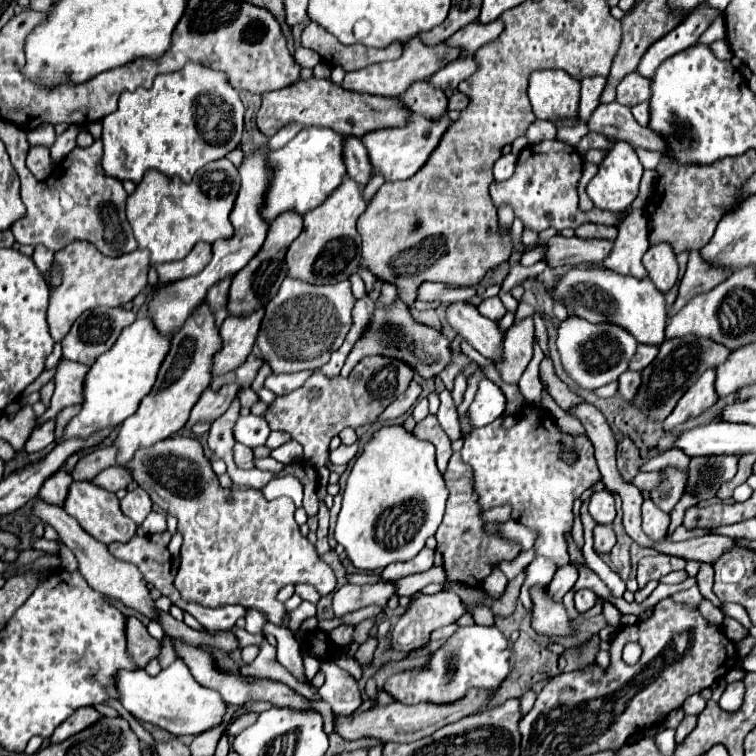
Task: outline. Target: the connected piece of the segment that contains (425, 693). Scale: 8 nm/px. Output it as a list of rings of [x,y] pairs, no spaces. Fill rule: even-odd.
[[[460,626],[452,638],[448,638],[426,664],[412,670],[392,674],[382,690],[402,704],[450,704],[466,696],[470,688],[482,688],[496,692],[510,674],[510,650],[504,634],[496,626]]]

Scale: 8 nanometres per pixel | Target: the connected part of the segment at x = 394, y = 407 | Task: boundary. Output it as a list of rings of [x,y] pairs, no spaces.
[[[410,382],[410,386],[408,386],[408,390],[404,392],[404,396],[400,396],[400,398],[396,398],[380,416],[378,416],[378,422],[386,422],[386,420],[396,420],[398,416],[402,416],[402,414],[406,414],[414,404],[416,404],[416,400],[418,400],[418,396],[420,396],[420,392],[422,392],[422,388],[416,384],[416,382]]]

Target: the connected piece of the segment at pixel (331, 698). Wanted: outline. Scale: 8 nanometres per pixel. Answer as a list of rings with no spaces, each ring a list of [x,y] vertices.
[[[324,662],[322,672],[326,674],[326,682],[322,688],[318,688],[318,696],[324,702],[328,702],[332,712],[336,712],[336,714],[356,712],[362,704],[358,682],[348,672],[340,670],[334,662]]]

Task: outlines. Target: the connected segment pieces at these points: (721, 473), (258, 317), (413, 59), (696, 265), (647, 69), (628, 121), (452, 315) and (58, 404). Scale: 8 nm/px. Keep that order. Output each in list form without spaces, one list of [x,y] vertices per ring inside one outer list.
[[[724,454],[724,456],[698,456],[692,458],[688,464],[688,482],[686,482],[686,494],[678,500],[678,506],[670,512],[670,528],[668,536],[682,524],[684,512],[700,504],[704,500],[710,500],[716,496],[722,482],[728,482],[736,474],[738,456]]]
[[[264,308],[254,314],[226,318],[226,322],[220,326],[224,348],[214,356],[214,376],[232,372],[238,366],[242,366],[242,362],[252,352],[262,318],[264,318]]]
[[[412,38],[406,46],[404,46],[404,52],[398,60],[392,60],[392,62],[380,62],[380,64],[372,64],[368,68],[362,68],[362,70],[356,70],[356,72],[350,72],[344,76],[344,82],[342,82],[342,88],[344,90],[350,90],[350,92],[360,92],[360,94],[374,94],[374,96],[386,96],[386,98],[392,98],[392,96],[400,96],[406,92],[406,88],[412,84],[412,82],[418,82],[418,80],[428,80],[432,74],[436,74],[442,66],[454,62],[456,58],[460,58],[462,50],[458,48],[452,48],[452,46],[446,46],[444,42],[442,44],[436,44],[436,46],[428,46],[424,44],[420,38]]]
[[[692,250],[690,252],[690,260],[686,266],[686,274],[680,280],[680,288],[678,288],[678,298],[672,306],[670,314],[676,314],[676,310],[680,310],[690,298],[694,298],[700,292],[708,292],[714,286],[718,286],[722,280],[726,280],[726,276],[730,274],[730,270],[718,270],[718,266],[710,266],[702,256],[700,250]]]
[[[702,4],[700,8],[692,10],[686,20],[682,22],[682,26],[676,26],[672,32],[668,32],[666,36],[662,36],[660,40],[656,40],[646,54],[642,56],[636,72],[644,74],[644,78],[652,78],[656,68],[670,56],[694,46],[698,42],[698,38],[702,36],[702,32],[710,26],[710,22],[718,16],[716,10],[708,8],[706,4]]]
[[[612,102],[612,104],[600,104],[590,122],[588,122],[588,128],[592,132],[598,132],[598,134],[604,134],[606,138],[610,138],[610,142],[618,142],[618,140],[624,140],[632,146],[640,146],[640,148],[646,148],[646,150],[658,150],[662,152],[662,138],[658,138],[658,134],[650,132],[648,128],[640,126],[630,108],[628,106],[622,106],[618,102]]]
[[[464,302],[450,304],[446,310],[446,318],[452,328],[464,340],[468,340],[468,344],[474,346],[484,358],[492,360],[494,364],[502,360],[504,332],[498,328],[496,322],[484,318],[474,306],[468,306]]]
[[[70,360],[60,362],[58,372],[54,376],[56,390],[54,390],[54,396],[52,396],[52,404],[37,419],[38,424],[52,420],[58,414],[60,408],[82,404],[82,380],[86,378],[88,370],[90,370],[88,366],[82,366],[78,362],[70,362]]]

